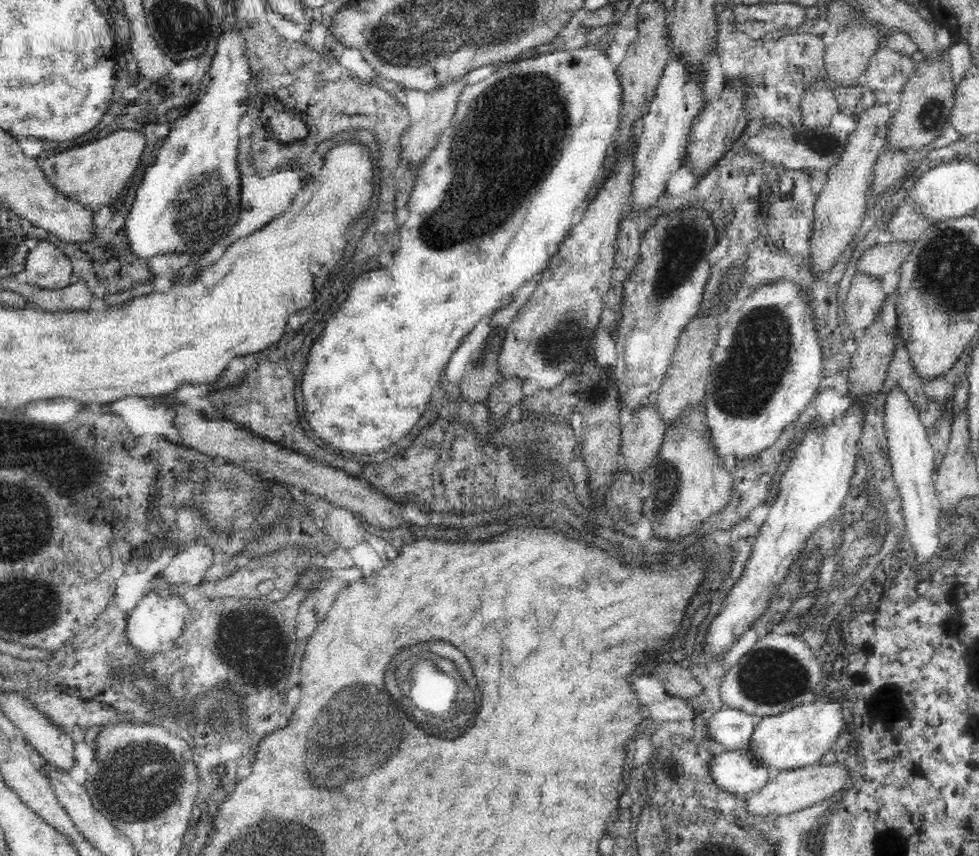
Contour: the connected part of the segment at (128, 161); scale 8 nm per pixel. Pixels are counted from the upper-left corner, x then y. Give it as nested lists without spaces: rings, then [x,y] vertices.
[[[116,130],[96,142],[78,146],[68,152],[52,154],[43,161],[41,170],[46,176],[46,181],[51,183],[56,191],[68,198],[76,199],[76,202],[96,212],[106,205],[111,206],[120,196],[128,180],[138,168],[146,144],[144,134],[136,130]]]

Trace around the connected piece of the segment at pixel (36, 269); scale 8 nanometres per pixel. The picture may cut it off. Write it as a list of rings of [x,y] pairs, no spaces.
[[[39,241],[34,250],[30,250],[25,260],[27,282],[46,290],[58,290],[68,286],[74,279],[69,253],[64,253],[60,248],[48,241]]]

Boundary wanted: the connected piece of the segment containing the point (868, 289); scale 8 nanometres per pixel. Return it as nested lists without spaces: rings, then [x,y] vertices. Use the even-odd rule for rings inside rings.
[[[857,273],[844,300],[845,327],[858,336],[874,324],[886,292],[878,277]]]

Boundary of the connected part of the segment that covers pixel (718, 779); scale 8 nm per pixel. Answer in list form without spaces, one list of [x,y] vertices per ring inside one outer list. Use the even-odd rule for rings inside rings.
[[[749,750],[724,751],[710,762],[712,780],[730,794],[756,794],[772,778],[770,769]]]

